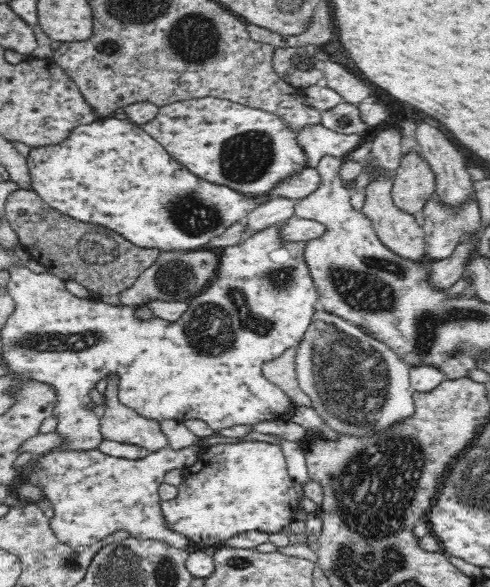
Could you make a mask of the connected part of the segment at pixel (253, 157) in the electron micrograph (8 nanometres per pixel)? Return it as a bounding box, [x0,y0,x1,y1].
[139,98,309,199]

